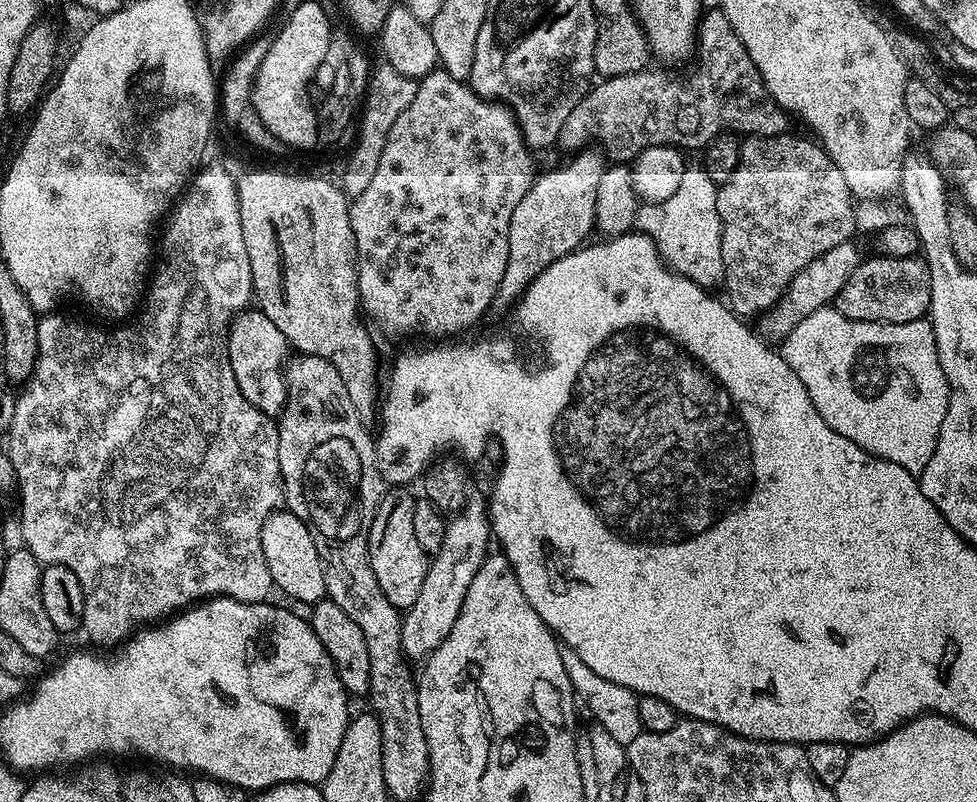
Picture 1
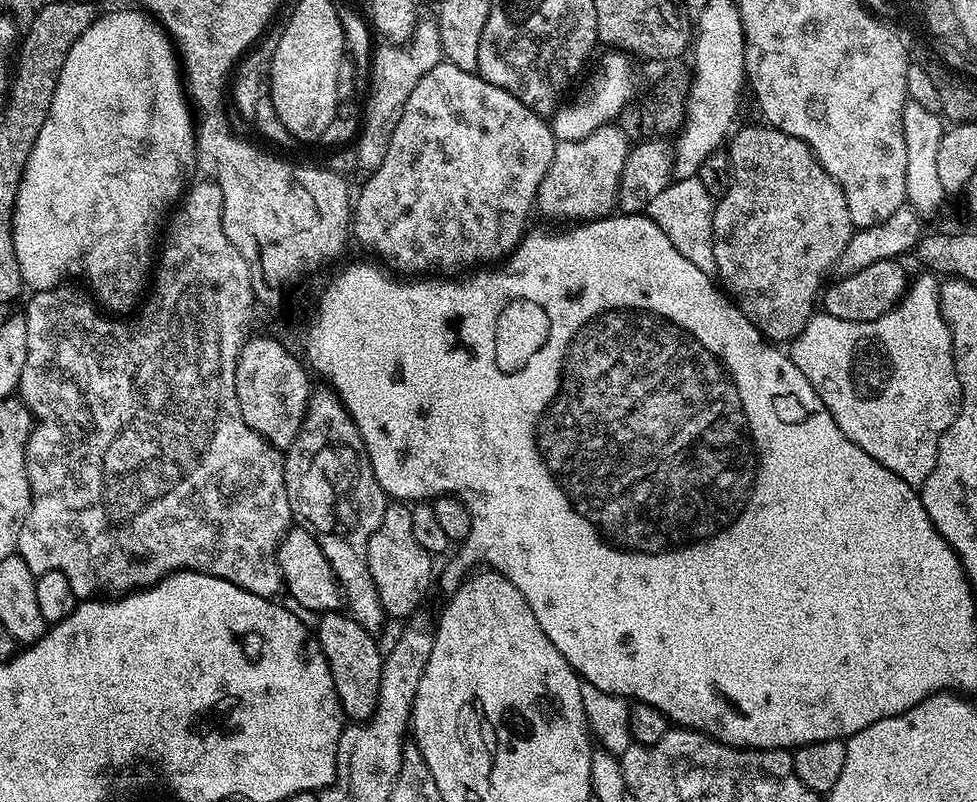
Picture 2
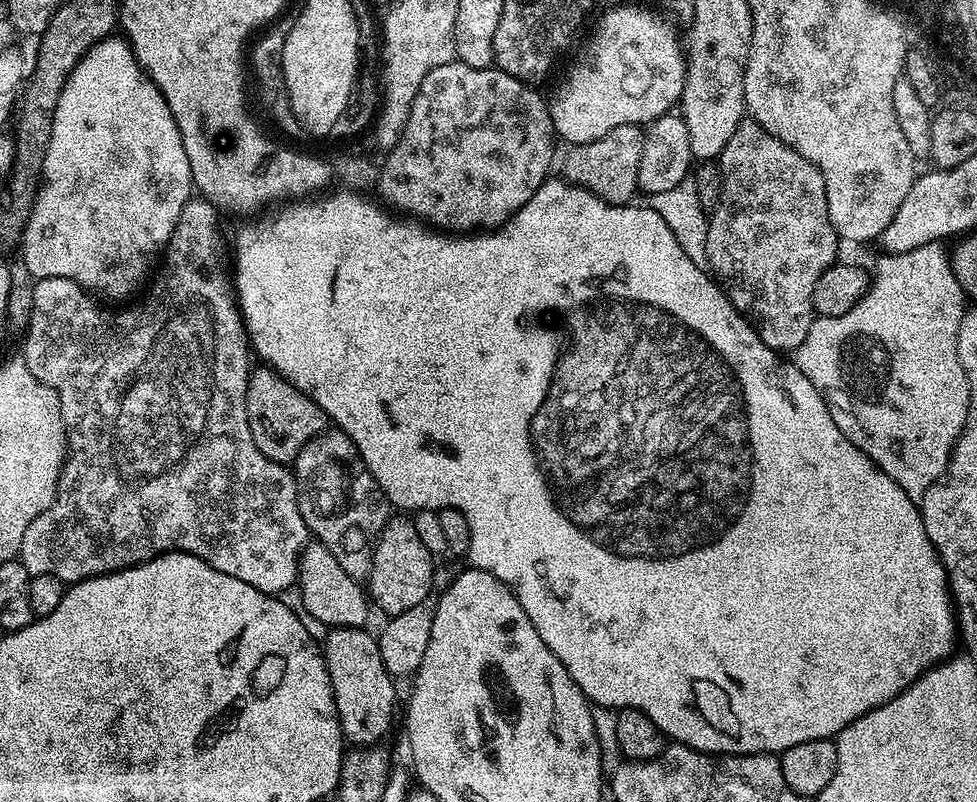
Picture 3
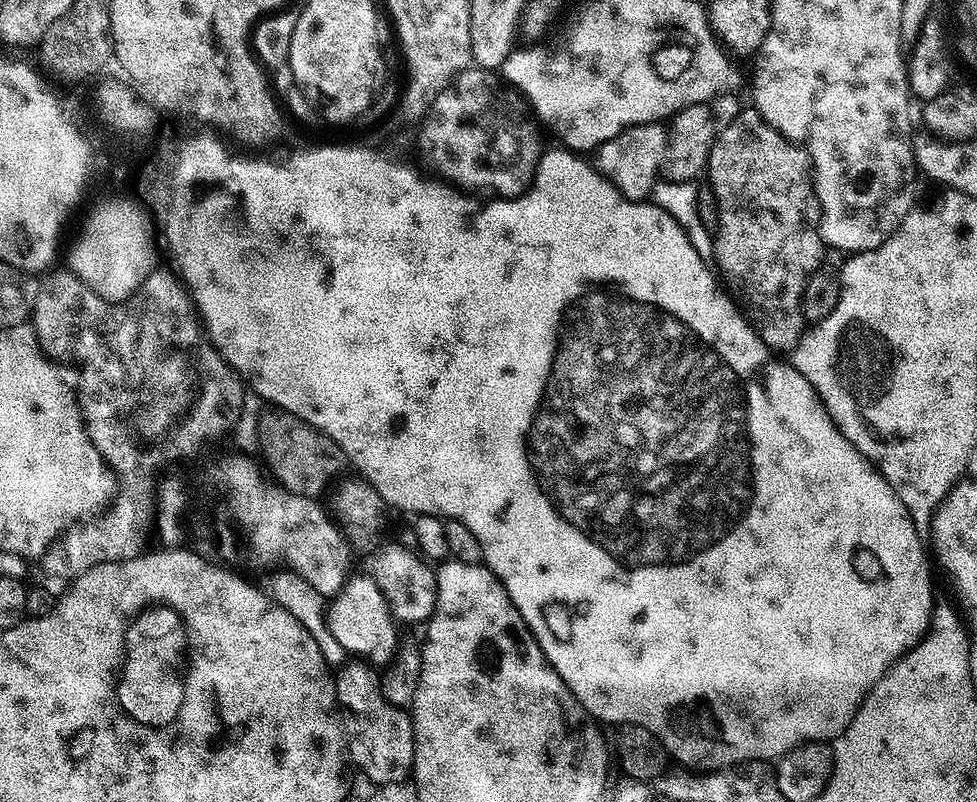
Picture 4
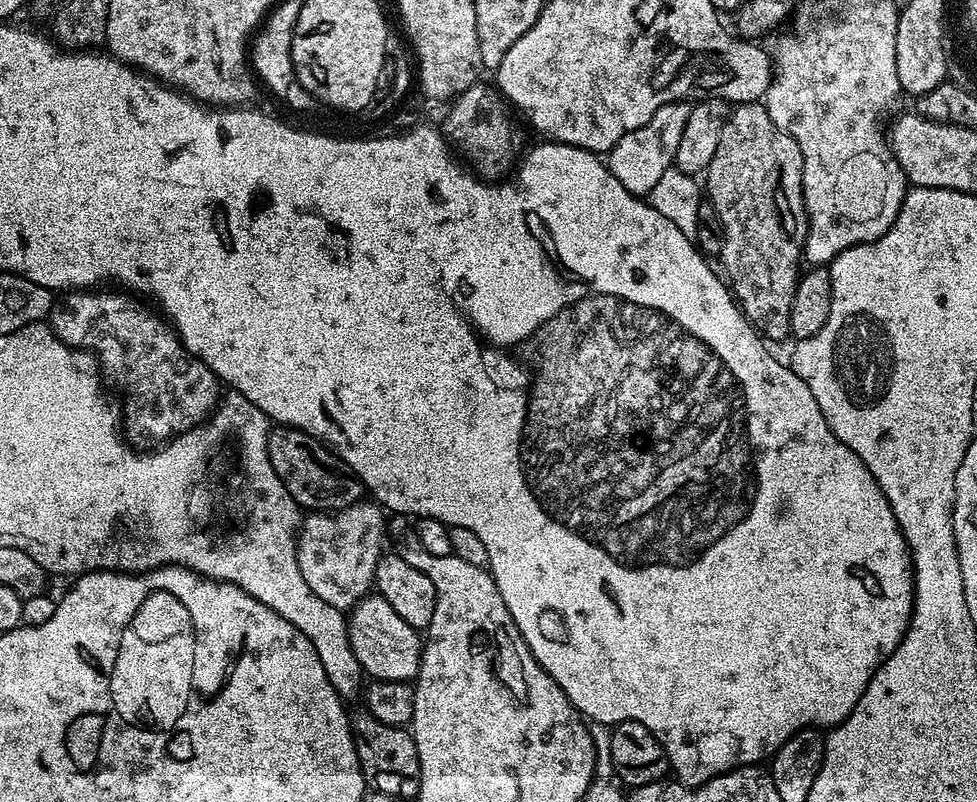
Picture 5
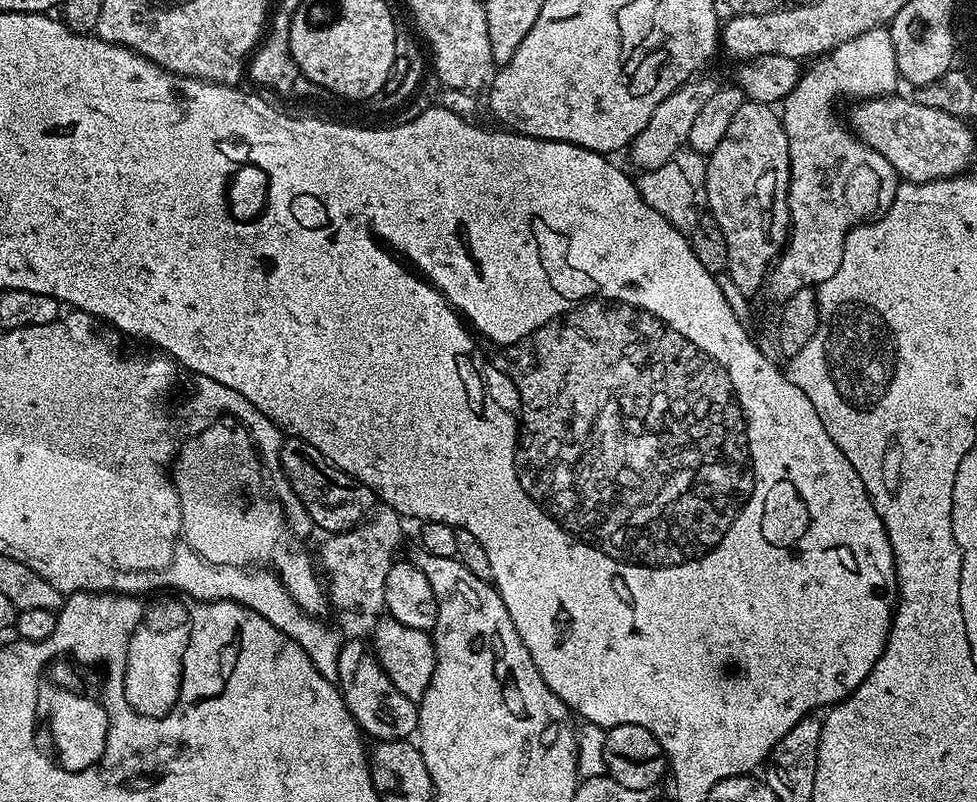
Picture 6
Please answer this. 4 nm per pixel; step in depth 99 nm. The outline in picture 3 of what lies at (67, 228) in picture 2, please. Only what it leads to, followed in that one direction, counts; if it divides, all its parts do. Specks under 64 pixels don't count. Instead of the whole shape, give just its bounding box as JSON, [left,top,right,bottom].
[22,38,194,301]

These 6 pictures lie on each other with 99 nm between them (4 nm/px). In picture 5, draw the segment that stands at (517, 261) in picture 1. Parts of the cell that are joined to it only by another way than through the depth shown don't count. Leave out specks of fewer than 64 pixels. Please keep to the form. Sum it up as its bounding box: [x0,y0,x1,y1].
[606,100,692,198]

